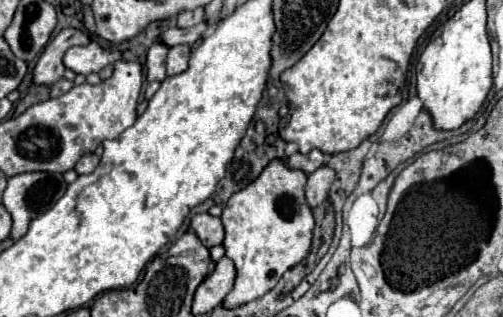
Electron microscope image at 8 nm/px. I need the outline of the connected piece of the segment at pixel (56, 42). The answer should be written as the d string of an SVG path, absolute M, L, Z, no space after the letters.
M65 28L61 30L43 50L35 70L33 70L33 82L35 84L55 84L59 78L63 78L65 66L63 56L71 46L83 46L89 44L91 36L77 28Z

